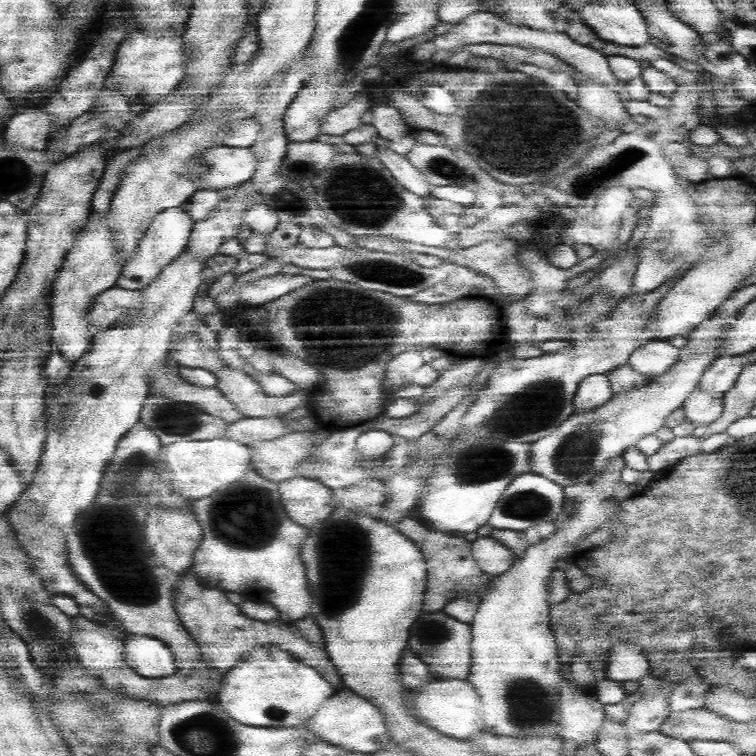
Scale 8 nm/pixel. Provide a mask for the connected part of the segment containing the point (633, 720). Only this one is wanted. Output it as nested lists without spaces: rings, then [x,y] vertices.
[[[642,698],[638,700],[625,724],[629,731],[646,734],[646,732],[658,732],[662,724],[668,719],[668,701],[656,700],[656,698]]]

